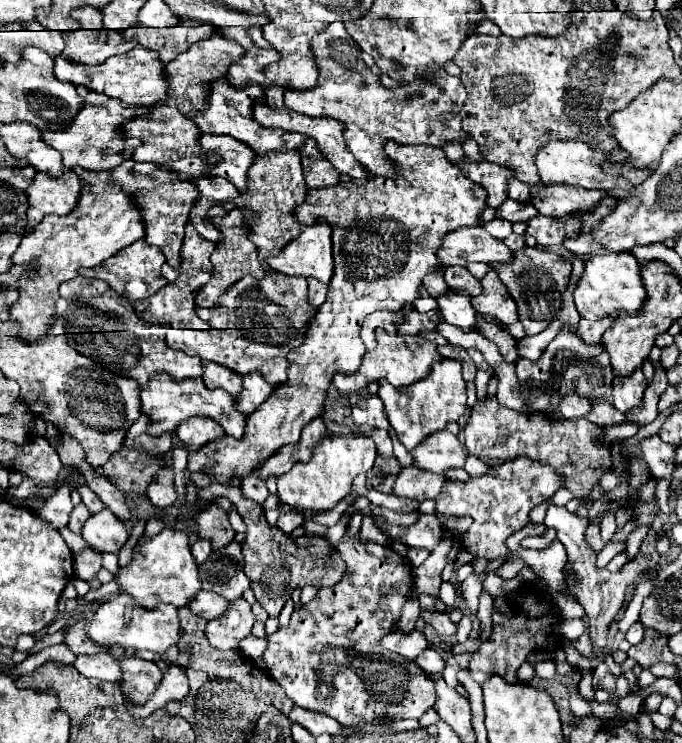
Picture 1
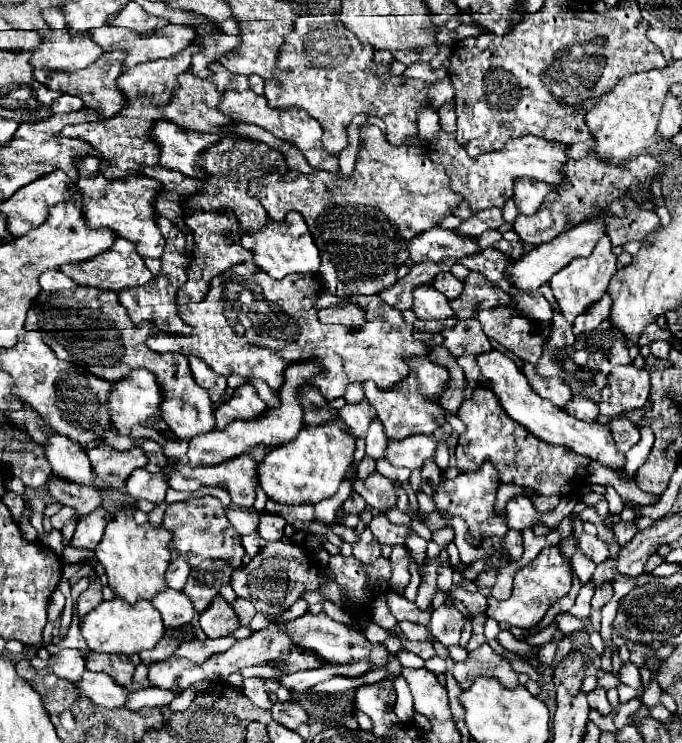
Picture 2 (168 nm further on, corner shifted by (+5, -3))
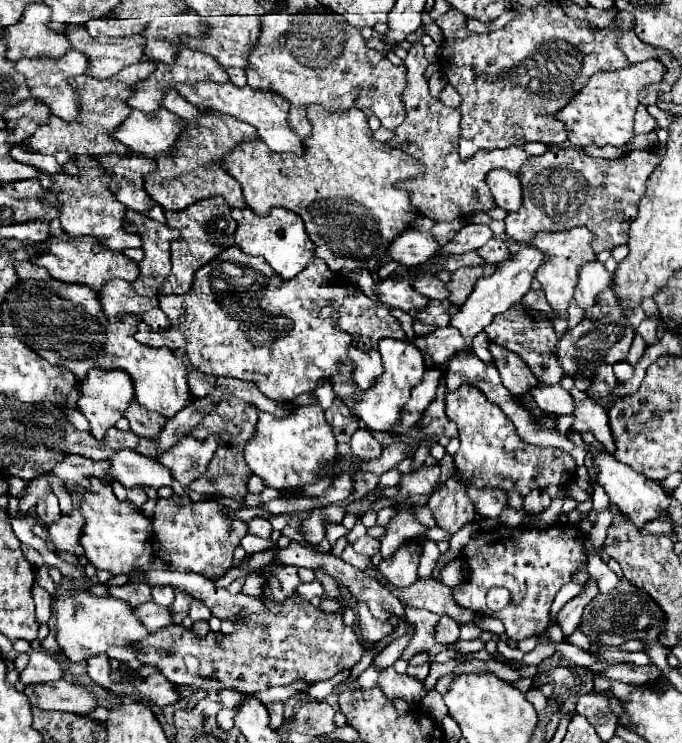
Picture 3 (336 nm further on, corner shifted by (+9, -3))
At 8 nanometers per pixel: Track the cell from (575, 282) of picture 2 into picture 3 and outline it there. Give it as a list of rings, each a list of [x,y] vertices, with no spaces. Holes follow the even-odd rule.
[[[578,226],[568,232],[558,232],[558,234],[538,234],[538,238],[534,242],[530,242],[532,246],[540,248],[548,256],[548,262],[536,270],[536,278],[542,284],[542,290],[544,290],[552,310],[558,312],[558,316],[564,320],[568,320],[568,306],[574,298],[580,268],[584,264],[596,260],[596,252],[592,250],[592,238],[594,238],[594,234],[590,234],[590,230],[586,230],[586,226]]]

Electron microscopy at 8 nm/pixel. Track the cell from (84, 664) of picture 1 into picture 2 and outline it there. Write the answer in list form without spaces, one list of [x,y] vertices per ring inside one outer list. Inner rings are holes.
[[[58,650],[52,654],[48,668],[58,676],[68,682],[78,682],[82,672],[86,670],[84,658],[78,654],[78,650]]]

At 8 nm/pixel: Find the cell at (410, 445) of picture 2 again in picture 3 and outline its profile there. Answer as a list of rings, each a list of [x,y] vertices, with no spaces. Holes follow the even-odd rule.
[[[358,428],[350,440],[352,452],[354,456],[358,456],[360,460],[376,460],[382,454],[382,444],[366,430],[366,428]]]

